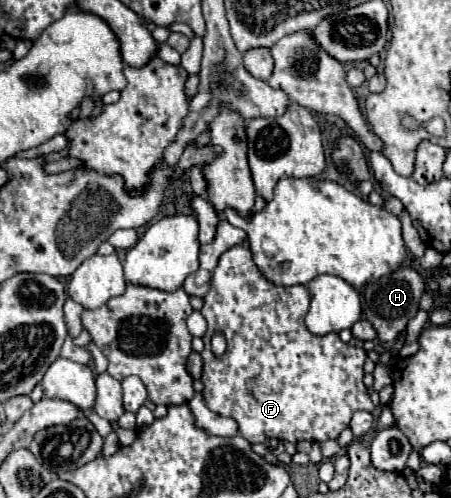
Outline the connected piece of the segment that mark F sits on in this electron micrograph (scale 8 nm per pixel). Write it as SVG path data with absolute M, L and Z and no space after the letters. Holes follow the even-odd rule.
M247 245L227 249L211 277L211 289L203 297L205 305L201 315L207 319L207 333L203 337L203 395L209 409L219 415L231 415L239 423L239 433L249 443L265 443L271 437L297 443L297 441L327 441L337 439L347 429L355 411L373 411L375 405L363 385L363 363L367 353L361 347L343 343L339 335L311 335L303 323L309 309L309 291L305 285L279 287L271 283L255 265ZM223 333L227 351L221 357L211 353L211 337Z

